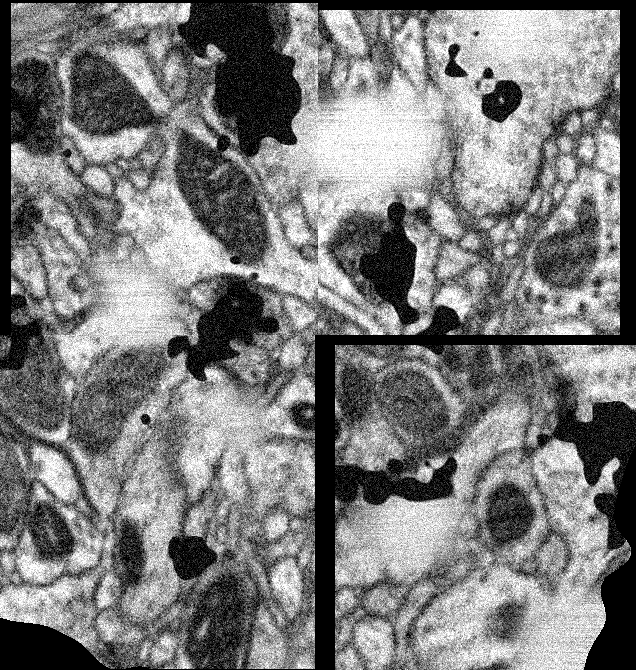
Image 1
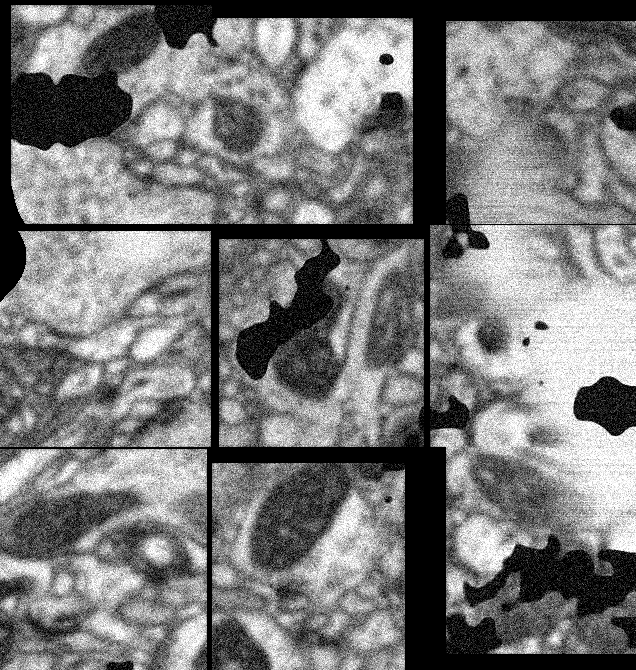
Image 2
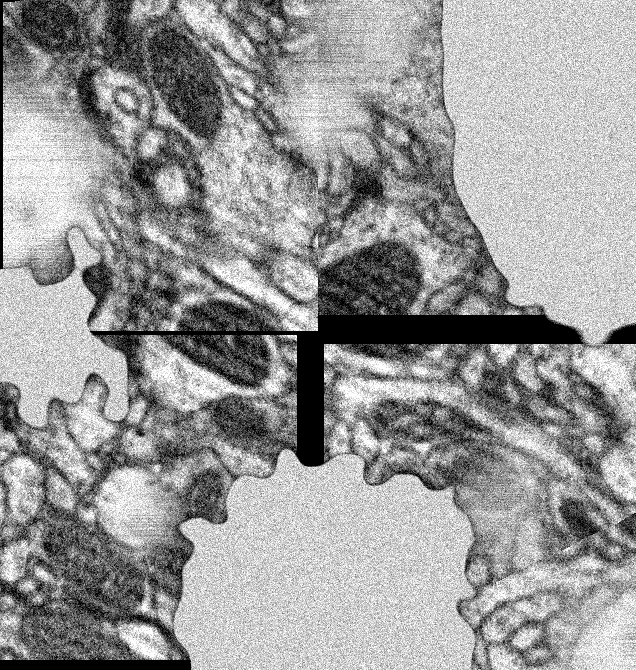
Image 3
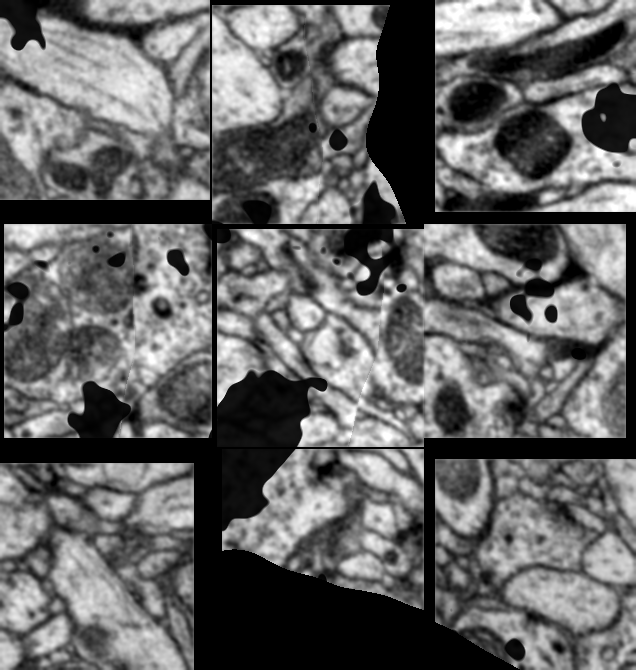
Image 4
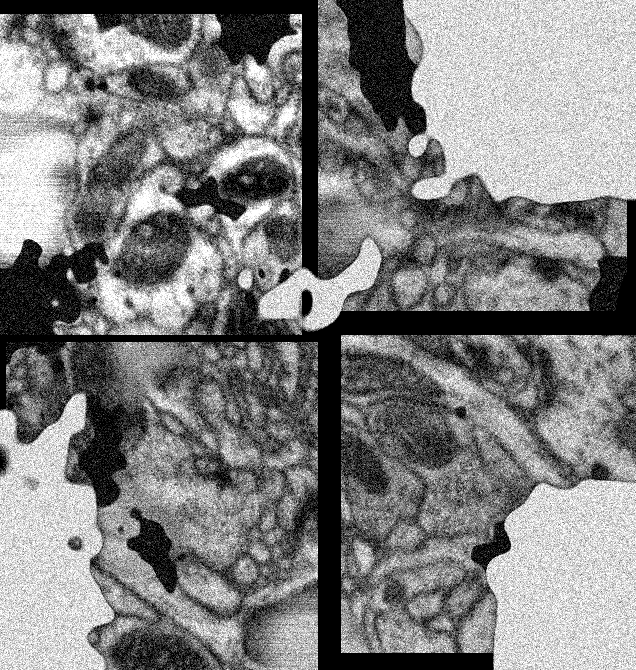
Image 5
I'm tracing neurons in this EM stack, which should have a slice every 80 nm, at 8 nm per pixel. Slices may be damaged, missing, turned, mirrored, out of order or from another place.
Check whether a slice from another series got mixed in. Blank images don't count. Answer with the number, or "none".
4

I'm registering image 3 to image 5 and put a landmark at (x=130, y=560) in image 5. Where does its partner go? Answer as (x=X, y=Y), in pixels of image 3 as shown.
(x=209, y=239)

